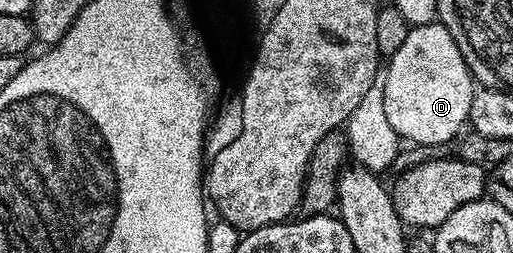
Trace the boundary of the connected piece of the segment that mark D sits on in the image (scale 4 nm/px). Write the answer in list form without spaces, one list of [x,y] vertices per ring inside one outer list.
[[[433,21],[411,26],[405,42],[387,60],[385,71],[381,89],[386,119],[401,140],[437,148],[457,138],[462,125],[467,124],[476,83],[454,37],[443,24]]]

